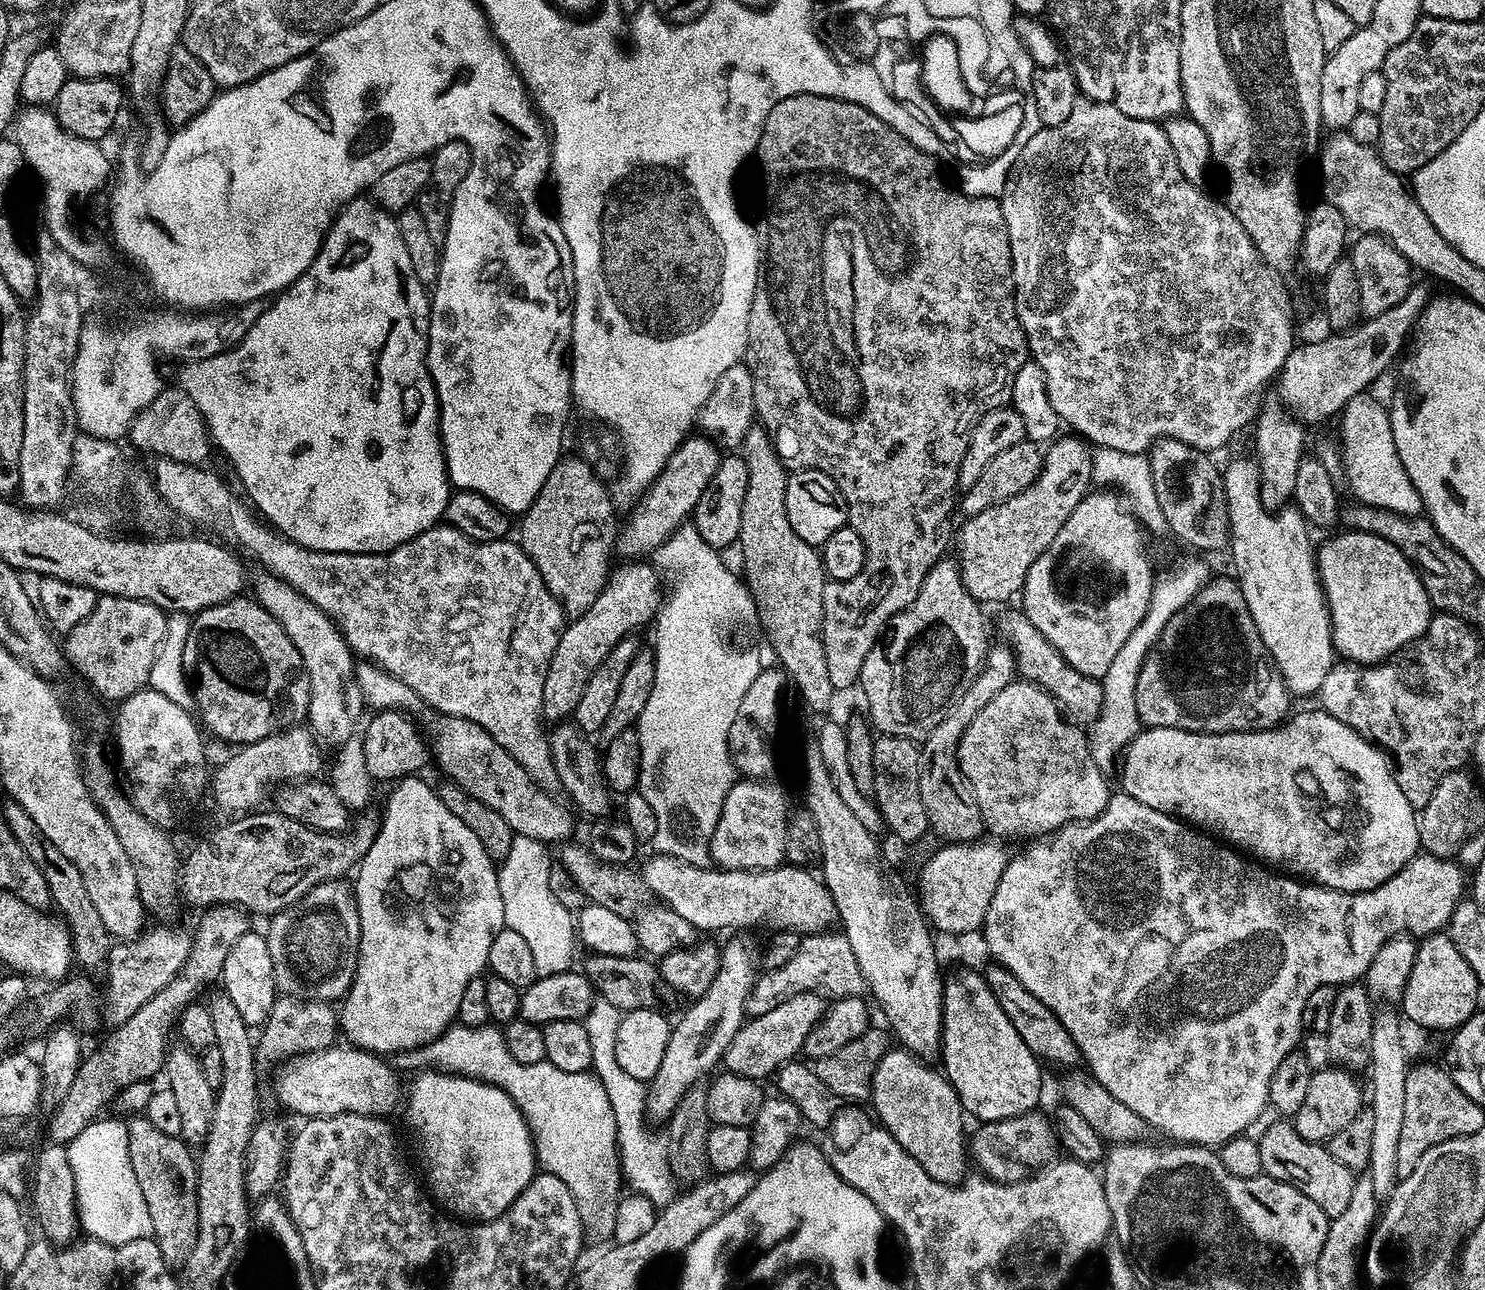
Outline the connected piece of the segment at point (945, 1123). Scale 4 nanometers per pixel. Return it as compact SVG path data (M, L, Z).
M890 1048L886 1055L879 1060L878 1066L875 1068L874 1078L872 1079L872 1091L870 1093L870 1102L874 1104L874 1108L880 1118L879 1123L881 1127L887 1129L889 1133L895 1138L899 1145L902 1146L904 1150L910 1153L914 1159L918 1162L924 1170L927 1171L930 1178L934 1178L935 1181L942 1182L943 1185L956 1185L960 1184L961 1181L967 1179L968 1170L966 1170L967 1164L970 1164L968 1157L968 1148L966 1145L966 1132L964 1136L964 1111L961 1106L960 1099L957 1096L957 1092L953 1090L953 1086L947 1080L947 1077L941 1071L936 1071L930 1068L923 1059L916 1056L915 1053L911 1053L905 1048Z

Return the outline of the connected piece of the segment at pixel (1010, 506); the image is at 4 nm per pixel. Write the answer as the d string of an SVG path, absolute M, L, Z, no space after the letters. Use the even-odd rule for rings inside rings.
M1072 434L1067 435L1061 435L1047 445L1044 465L1038 478L1029 488L1022 490L1022 494L990 506L977 516L969 516L963 521L965 524L960 528L960 556L958 555L960 577L966 590L975 600L988 605L996 604L999 600L1008 600L1012 595L1013 599L1023 589L1026 570L1030 570L1034 558L1038 558L1038 554L1045 552L1050 542L1058 538L1058 530L1062 530L1066 518L1074 514L1074 506L1078 506L1078 502L1082 502L1082 498L1088 495L1093 487L1093 449L1083 439Z

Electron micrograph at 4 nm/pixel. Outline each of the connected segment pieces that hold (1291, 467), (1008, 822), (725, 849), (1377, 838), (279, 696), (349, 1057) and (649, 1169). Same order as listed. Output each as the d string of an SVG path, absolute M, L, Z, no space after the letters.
M1272 398L1259 405L1254 429L1256 428L1256 453L1254 459L1260 466L1260 497L1262 504L1270 510L1279 510L1292 500L1294 478L1298 478L1298 466L1304 460L1305 425L1297 420L1279 399Z
M1023 678L982 706L974 722L966 726L958 760L974 790L984 827L996 838L1040 838L1066 824L1093 820L1108 804L1106 773L1094 762L1087 735L1065 719L1045 689Z
M744 778L732 785L711 840L709 857L717 867L760 871L783 865L790 808L785 792L772 782Z
M1331 711L1300 712L1296 717L1285 719L1283 723L1262 732L1187 732L1181 728L1144 728L1140 735L1132 739L1122 756L1122 771L1119 773L1122 791L1130 798L1138 798L1142 806L1150 806L1150 810L1178 814L1179 819L1207 830L1213 837L1227 842L1231 847L1255 858L1267 862L1296 878L1307 878L1325 888L1337 888L1340 892L1365 892L1382 886L1398 870L1402 870L1417 855L1420 848L1420 826L1417 809L1410 806L1406 794L1402 794L1402 786L1398 786L1396 773L1391 763L1380 749L1366 738L1362 738L1346 722L1338 722Z
M244 599L195 613L182 654L199 723L231 746L253 744L299 725L307 717L310 702L310 678L302 654L261 604Z
M333 1046L322 1052L302 1053L285 1060L275 1069L276 1096L292 1112L304 1116L300 1118L315 1118L318 1116L337 1116L338 1114L362 1114L363 1116L387 1117L402 1100L402 1084L397 1069L387 1059L381 1058L377 1053L365 1052L355 1046Z
M599 998L593 999L591 1010L584 1015L582 1023L590 1037L591 1071L602 1082L606 1098L610 1098L610 1110L614 1110L616 1147L620 1154L620 1170L627 1187L629 1184L628 1188L633 1193L645 1196L655 1206L665 1206L678 1195L678 1181L671 1172L669 1141L661 1133L660 1137L658 1133L648 1129L648 1089L645 1081L630 1078L630 1074L626 1074L626 1070L618 1066L614 1042L618 1039L621 1015L619 1008L610 1006L610 1002Z

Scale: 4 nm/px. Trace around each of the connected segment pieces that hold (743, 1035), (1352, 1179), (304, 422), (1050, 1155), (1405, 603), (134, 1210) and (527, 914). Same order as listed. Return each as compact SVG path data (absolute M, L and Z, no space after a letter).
M803 992L794 998L786 998L786 1002L782 1002L782 1006L774 1006L770 1014L745 1019L738 1034L734 1034L730 1046L726 1046L723 1067L739 1076L764 1082L768 1075L769 1079L779 1072L781 1066L795 1061L801 1055L806 1034L823 1018L825 1007L826 1000L821 993Z
M1278 1118L1274 1126L1270 1126L1266 1134L1262 1134L1260 1149L1263 1175L1302 1190L1302 1194L1306 1194L1310 1202L1318 1202L1318 1206L1322 1206L1329 1218L1342 1214L1342 1210L1350 1206L1350 1196L1354 1194L1357 1177L1350 1170L1346 1170L1346 1166L1342 1166L1342 1162L1338 1162L1338 1158L1334 1158L1334 1154L1330 1154L1323 1143L1302 1138L1295 1123Z
M357 198L345 204L328 233L322 237L320 248L308 269L272 302L269 308L265 307L261 311L250 330L233 348L227 348L205 360L191 361L196 372L190 376L190 384L196 390L190 393L190 398L202 414L211 443L215 447L217 444L228 455L244 487L243 495L280 535L319 552L383 554L394 551L415 536L421 536L424 529L437 527L446 510L450 485L448 468L444 465L444 445L440 442L440 405L434 399L432 375L428 373L426 363L430 296L425 284L418 282L414 266L408 264L406 242L402 242L396 216L371 198Z
M1040 1110L1026 1112L1009 1120L984 1122L979 1127L970 1136L970 1156L983 1175L997 1182L1022 1180L1029 1170L1043 1169L1057 1159L1056 1129L1051 1119L1047 1115L1043 1116Z
M1341 531L1341 536L1319 545L1316 554L1316 572L1324 587L1328 602L1328 616L1332 620L1332 646L1345 661L1353 664L1378 664L1395 656L1400 649L1412 644L1431 625L1434 609L1420 581L1420 573L1386 538L1369 532Z
M94 1119L82 1134L78 1134L78 1138L66 1145L70 1166L74 1170L80 1228L88 1231L85 1233L91 1239L107 1244L125 1244L138 1238L149 1238L152 1236L150 1213L127 1152L128 1125L123 1119L104 1119Z
M513 835L510 854L506 854L506 858L498 864L498 890L502 894L504 927L515 930L530 945L530 954L534 957L534 970L537 977L569 971L573 967L572 959L576 956L576 948L578 949L574 914L566 910L566 906L562 906L562 902L558 902L558 898L554 898L554 893L550 890L550 870L554 860L553 857L548 857L548 848L549 845L543 840Z

